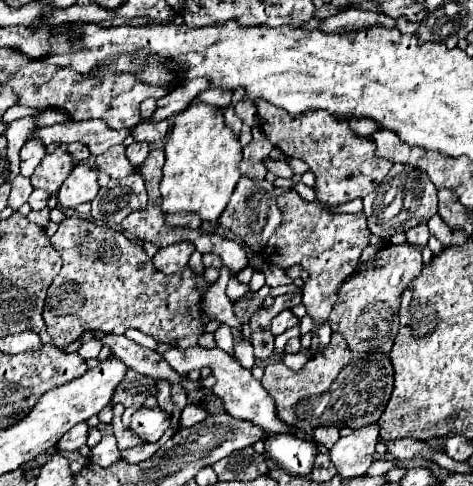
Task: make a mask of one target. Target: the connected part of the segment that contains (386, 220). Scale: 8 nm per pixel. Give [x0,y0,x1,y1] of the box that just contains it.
[364,164,438,238]

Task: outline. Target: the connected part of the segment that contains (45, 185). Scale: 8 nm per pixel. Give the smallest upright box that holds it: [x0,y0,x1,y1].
[30,150,74,194]

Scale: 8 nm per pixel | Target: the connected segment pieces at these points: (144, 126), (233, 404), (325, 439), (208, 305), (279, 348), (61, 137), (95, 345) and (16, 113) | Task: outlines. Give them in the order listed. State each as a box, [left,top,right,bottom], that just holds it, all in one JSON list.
[[132,120,168,142],[164,346,296,434],[314,426,340,448],[204,268,242,328],[274,324,300,352],[32,120,130,156],[78,340,102,360],[4,106,36,122]]

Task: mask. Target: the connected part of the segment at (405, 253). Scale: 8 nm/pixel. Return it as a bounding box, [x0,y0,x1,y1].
[328,244,422,354]

